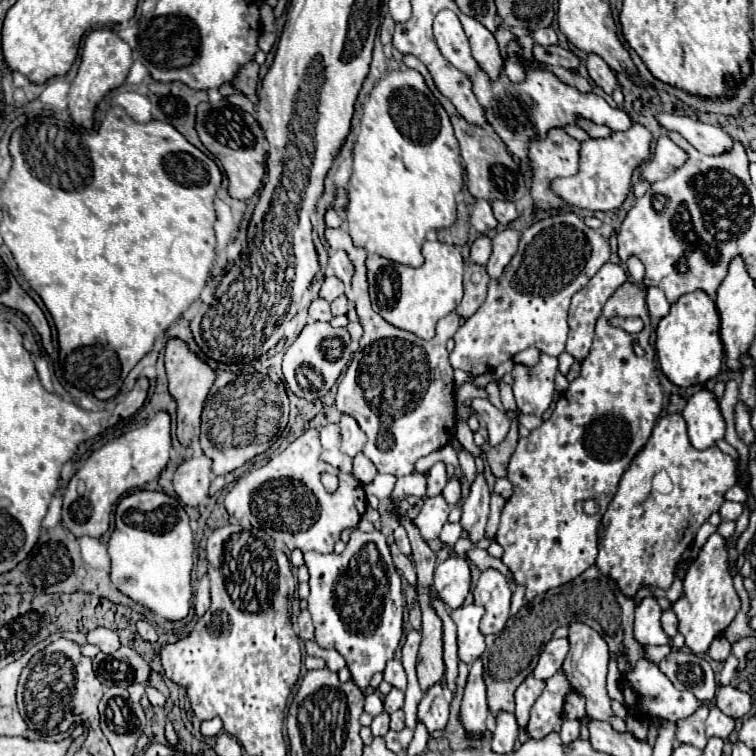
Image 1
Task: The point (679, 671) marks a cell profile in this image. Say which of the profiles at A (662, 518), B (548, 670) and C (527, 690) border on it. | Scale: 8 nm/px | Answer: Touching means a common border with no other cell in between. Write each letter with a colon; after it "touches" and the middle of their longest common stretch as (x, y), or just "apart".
A: apart
B: apart
C: apart

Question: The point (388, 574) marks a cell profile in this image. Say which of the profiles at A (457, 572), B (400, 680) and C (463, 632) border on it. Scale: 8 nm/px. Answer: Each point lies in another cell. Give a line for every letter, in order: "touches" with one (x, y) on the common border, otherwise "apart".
A: apart
B: touches (386, 663)
C: apart

